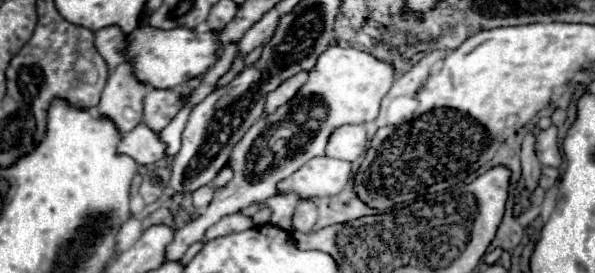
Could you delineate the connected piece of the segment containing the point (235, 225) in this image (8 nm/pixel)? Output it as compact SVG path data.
M234 213L234 215L228 215L228 217L220 219L208 233L210 233L210 239L216 239L216 237L222 237L222 235L228 235L228 233L246 231L250 227L252 227L250 217L240 215L240 213Z

